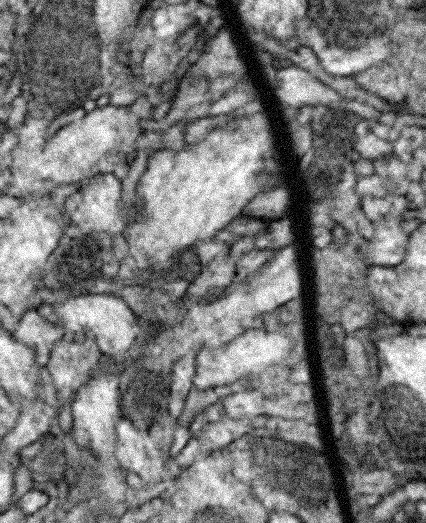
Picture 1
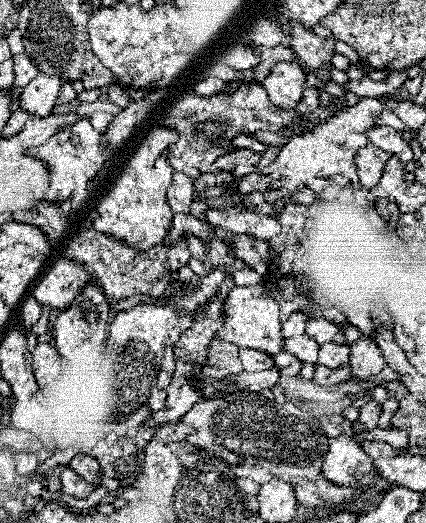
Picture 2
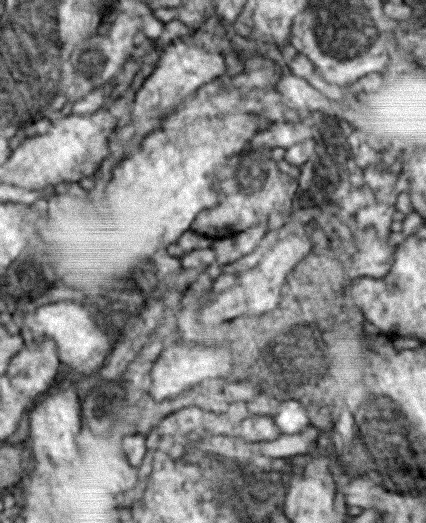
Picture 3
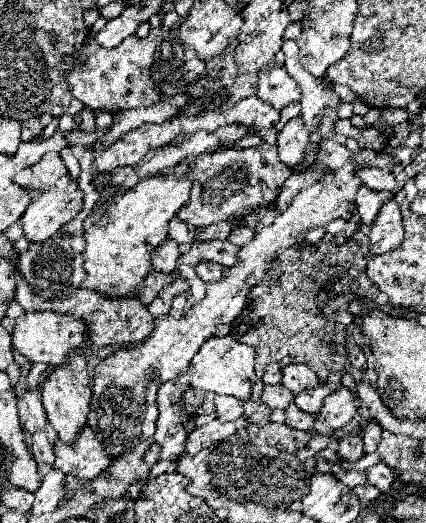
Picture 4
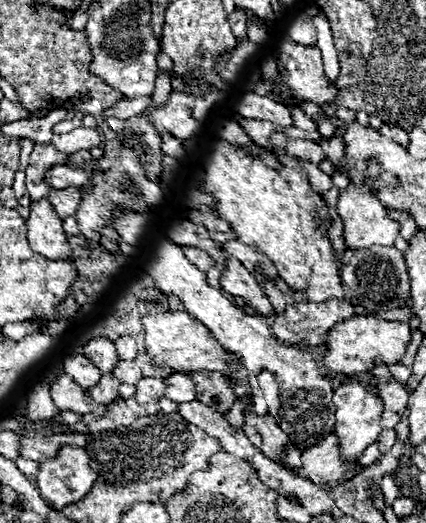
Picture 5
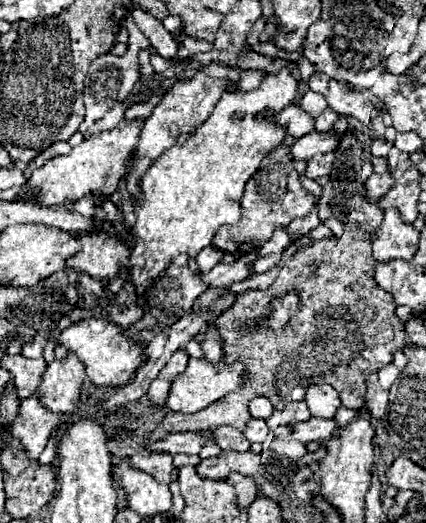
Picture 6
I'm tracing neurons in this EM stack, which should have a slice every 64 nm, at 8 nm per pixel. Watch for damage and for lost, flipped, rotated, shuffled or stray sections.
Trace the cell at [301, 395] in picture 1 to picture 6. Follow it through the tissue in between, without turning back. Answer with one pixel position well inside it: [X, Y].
[257, 432]

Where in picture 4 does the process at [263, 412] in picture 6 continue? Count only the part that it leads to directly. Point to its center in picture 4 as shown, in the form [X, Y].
[272, 372]

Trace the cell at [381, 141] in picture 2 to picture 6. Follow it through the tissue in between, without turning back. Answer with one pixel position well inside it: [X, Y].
[377, 187]

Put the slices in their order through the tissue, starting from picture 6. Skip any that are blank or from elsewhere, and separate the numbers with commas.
6, 3, 1, 5, 4, 2

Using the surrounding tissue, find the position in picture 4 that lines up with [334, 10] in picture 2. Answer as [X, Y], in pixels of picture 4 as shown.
[335, 57]

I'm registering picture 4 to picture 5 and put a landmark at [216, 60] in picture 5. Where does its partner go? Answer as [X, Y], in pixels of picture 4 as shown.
[238, 33]

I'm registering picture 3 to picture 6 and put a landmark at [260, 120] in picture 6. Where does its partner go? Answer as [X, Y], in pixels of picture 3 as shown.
[244, 105]

